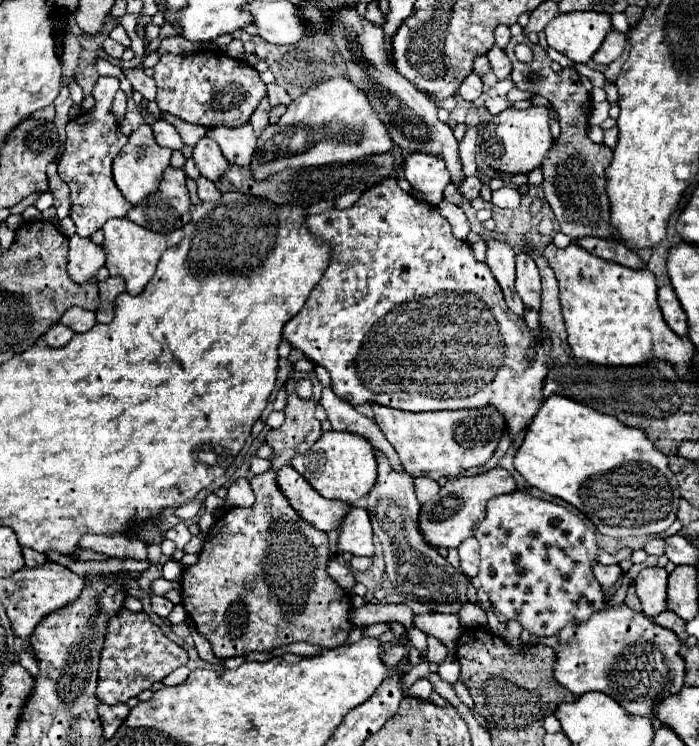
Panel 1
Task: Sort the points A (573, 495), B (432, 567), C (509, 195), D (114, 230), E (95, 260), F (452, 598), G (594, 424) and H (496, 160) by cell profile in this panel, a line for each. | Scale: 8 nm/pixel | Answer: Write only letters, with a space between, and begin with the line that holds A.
A G
B F
C
D
E
H

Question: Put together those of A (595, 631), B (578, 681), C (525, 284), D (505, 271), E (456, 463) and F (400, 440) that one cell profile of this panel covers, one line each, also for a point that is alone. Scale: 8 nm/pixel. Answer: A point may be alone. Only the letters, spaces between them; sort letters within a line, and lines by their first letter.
A B
C
D
E F

